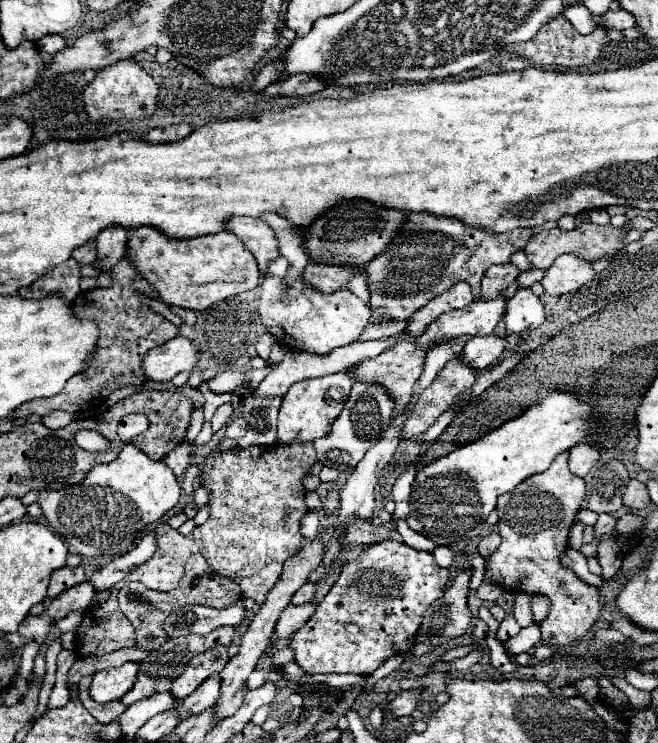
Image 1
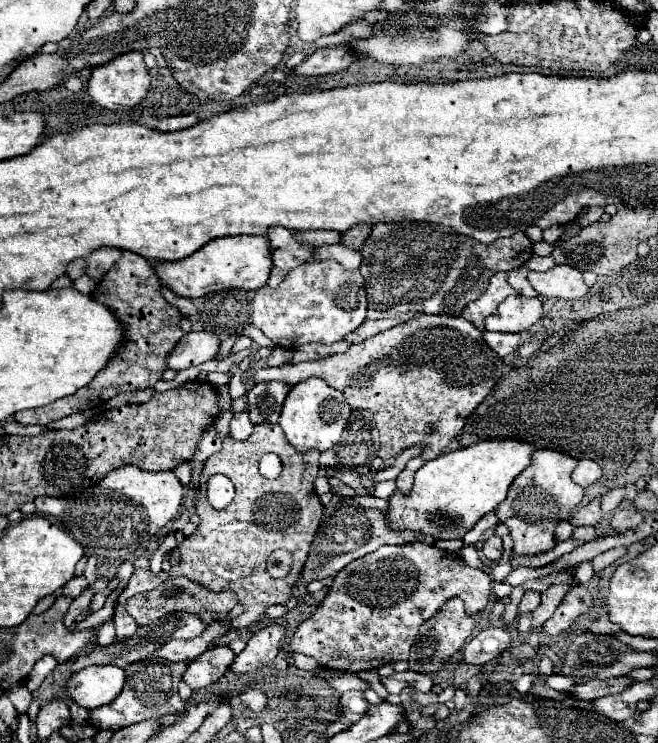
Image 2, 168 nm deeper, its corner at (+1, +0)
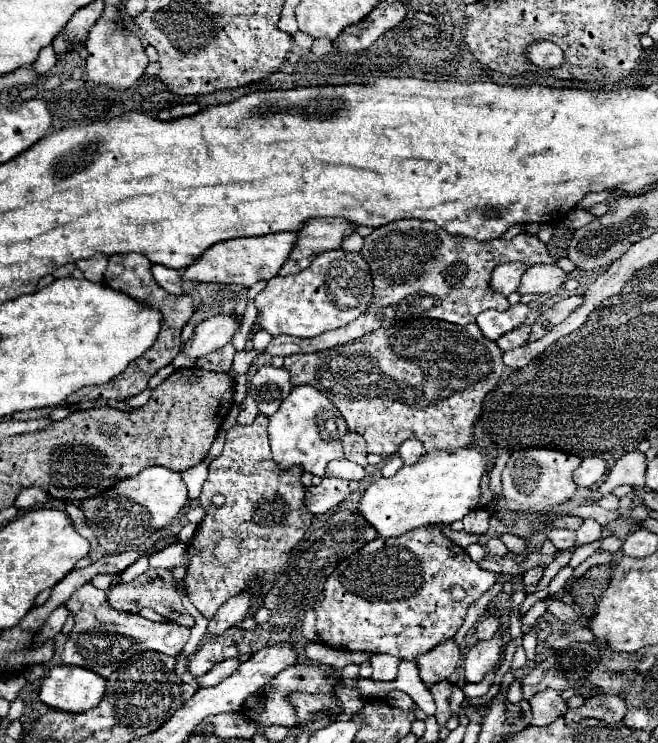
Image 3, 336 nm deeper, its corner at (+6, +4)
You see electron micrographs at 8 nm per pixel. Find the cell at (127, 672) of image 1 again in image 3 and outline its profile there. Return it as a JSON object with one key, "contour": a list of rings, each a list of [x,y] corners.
{"contour":[[[55,666],[43,680],[39,700],[61,712],[87,712],[99,704],[107,680],[79,666]]]}

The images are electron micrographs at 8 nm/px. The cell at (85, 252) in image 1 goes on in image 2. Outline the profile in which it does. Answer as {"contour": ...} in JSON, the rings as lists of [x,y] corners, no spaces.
{"contour":[[[84,258],[72,260],[72,264],[68,264],[68,270],[66,270],[66,274],[68,274],[72,280],[84,276],[84,272],[86,272],[86,260],[84,260]]]}

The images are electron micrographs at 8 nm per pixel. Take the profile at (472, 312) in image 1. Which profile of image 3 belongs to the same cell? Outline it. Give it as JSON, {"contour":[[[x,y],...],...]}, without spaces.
{"contour":[[[507,262],[501,264],[493,270],[491,276],[491,288],[503,296],[515,292],[519,288],[519,280],[523,276],[523,272],[527,272],[527,266],[523,262]]]}

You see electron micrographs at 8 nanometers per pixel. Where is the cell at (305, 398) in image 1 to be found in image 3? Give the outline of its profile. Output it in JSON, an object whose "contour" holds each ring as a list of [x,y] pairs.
{"contour":[[[295,386],[291,394],[283,400],[281,408],[269,418],[269,440],[273,460],[281,470],[291,466],[303,466],[305,472],[323,476],[331,460],[345,458],[343,436],[347,434],[347,424],[341,412],[331,404],[327,396],[311,386]]]}

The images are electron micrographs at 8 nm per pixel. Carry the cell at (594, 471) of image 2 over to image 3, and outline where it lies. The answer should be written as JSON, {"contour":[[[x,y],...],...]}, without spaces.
{"contour":[[[591,456],[591,458],[585,458],[581,462],[581,466],[573,472],[573,480],[581,488],[589,488],[589,486],[597,484],[603,478],[605,470],[607,470],[605,462],[601,458],[597,458],[597,456]]]}

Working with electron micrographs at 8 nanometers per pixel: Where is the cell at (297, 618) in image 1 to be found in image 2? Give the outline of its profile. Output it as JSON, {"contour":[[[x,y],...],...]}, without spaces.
{"contour":[[[274,622],[262,630],[258,630],[246,644],[246,648],[236,656],[236,660],[232,662],[230,670],[234,674],[244,674],[244,672],[252,672],[256,668],[264,668],[270,662],[274,662],[280,642],[286,636],[286,630],[282,624]]]}

